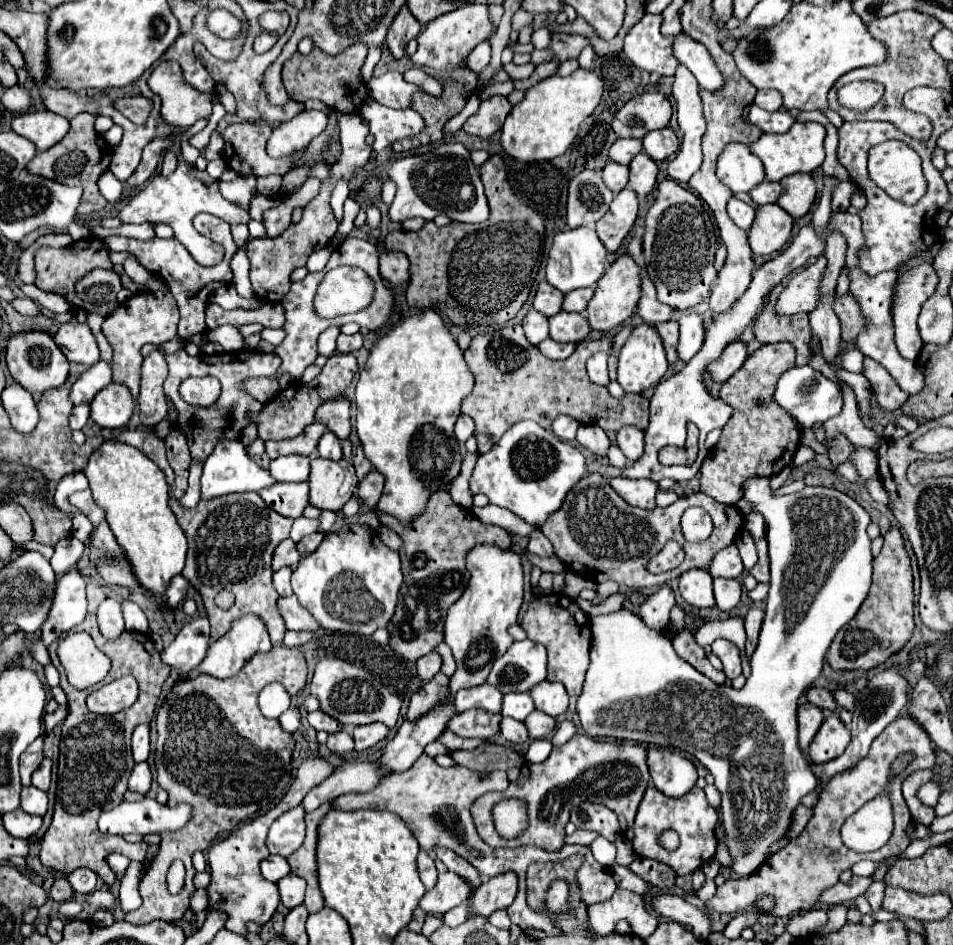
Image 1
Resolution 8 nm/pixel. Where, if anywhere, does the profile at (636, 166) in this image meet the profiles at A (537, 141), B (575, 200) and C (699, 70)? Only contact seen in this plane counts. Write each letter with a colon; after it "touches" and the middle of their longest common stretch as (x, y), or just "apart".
A: apart
B: apart
C: apart

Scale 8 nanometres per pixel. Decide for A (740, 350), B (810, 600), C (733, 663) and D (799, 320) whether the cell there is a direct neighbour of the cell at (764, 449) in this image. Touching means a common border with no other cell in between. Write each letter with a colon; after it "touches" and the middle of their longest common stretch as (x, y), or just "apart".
A: touches (736, 370)
B: touches (749, 477)
C: apart
D: touches (786, 341)

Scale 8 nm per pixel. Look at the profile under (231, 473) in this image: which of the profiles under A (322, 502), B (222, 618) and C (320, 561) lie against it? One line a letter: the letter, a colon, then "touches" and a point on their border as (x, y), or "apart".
A: apart
B: touches (229, 493)
C: apart

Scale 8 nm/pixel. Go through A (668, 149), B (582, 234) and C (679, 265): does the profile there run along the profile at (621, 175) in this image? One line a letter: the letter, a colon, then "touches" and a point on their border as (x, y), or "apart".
A: apart
B: apart
C: apart

